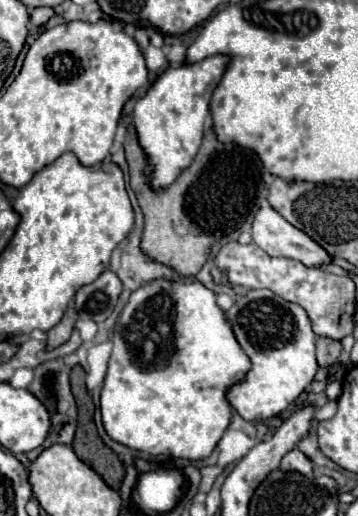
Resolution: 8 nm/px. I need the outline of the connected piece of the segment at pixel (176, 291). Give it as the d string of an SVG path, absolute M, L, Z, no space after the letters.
M164 277L154 279L130 295L116 323L112 345L100 399L106 433L114 441L150 455L192 461L210 457L230 423L232 407L226 393L232 385L244 381L252 367L252 361L248 361L248 355L240 349L240 343L232 333L232 323L228 321L226 311L216 303L216 293L202 281L184 283Z

